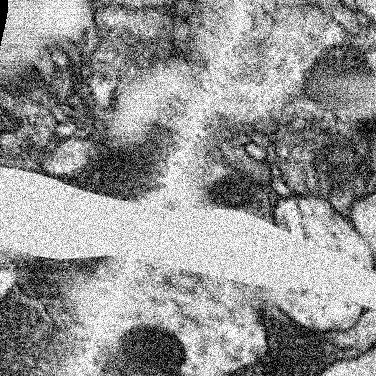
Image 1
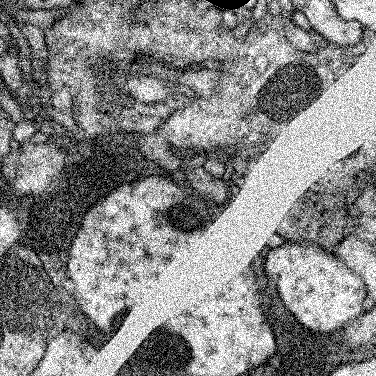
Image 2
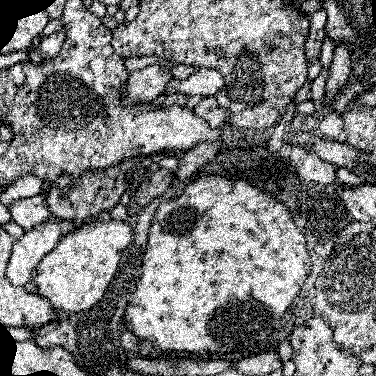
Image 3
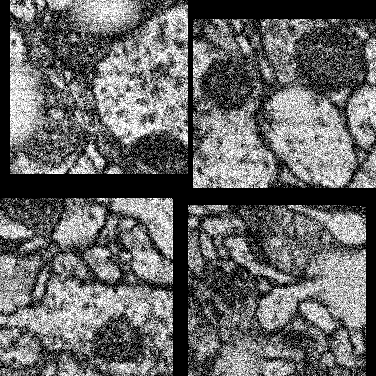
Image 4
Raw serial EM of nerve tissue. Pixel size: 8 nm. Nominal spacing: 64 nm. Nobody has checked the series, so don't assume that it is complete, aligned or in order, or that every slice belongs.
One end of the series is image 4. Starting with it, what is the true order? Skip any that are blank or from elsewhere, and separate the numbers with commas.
4, 1, 2, 3

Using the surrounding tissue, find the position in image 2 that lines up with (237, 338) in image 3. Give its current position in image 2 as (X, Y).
(160, 366)

